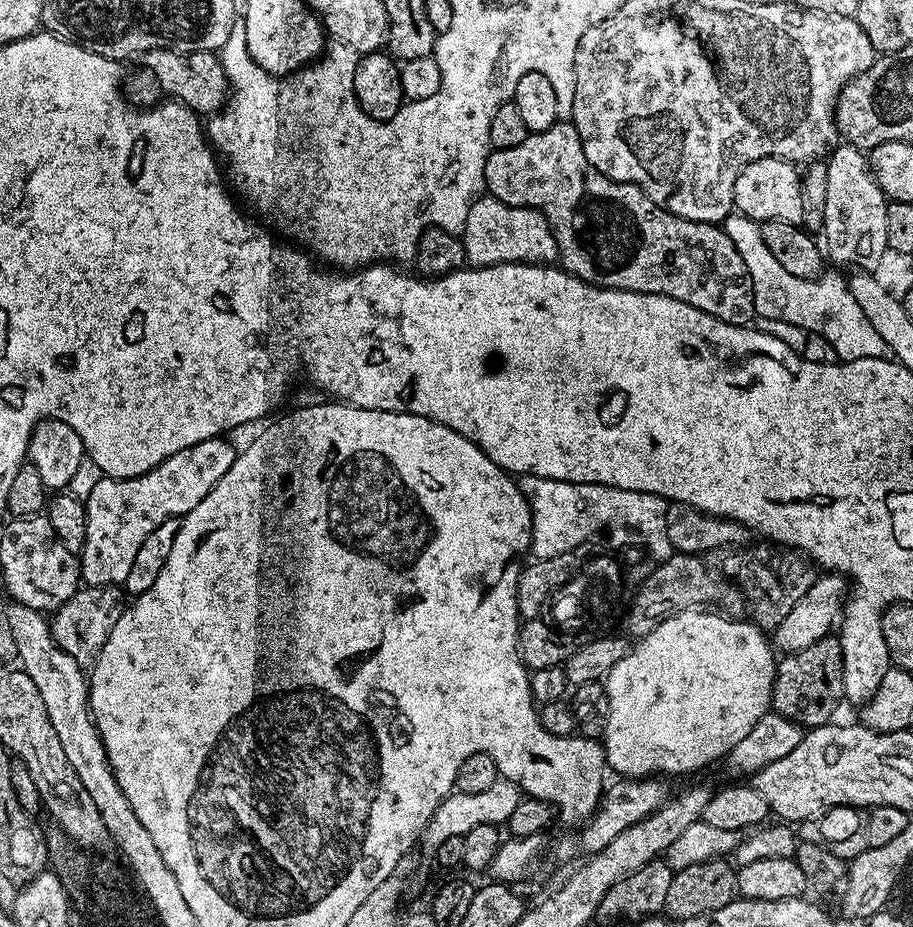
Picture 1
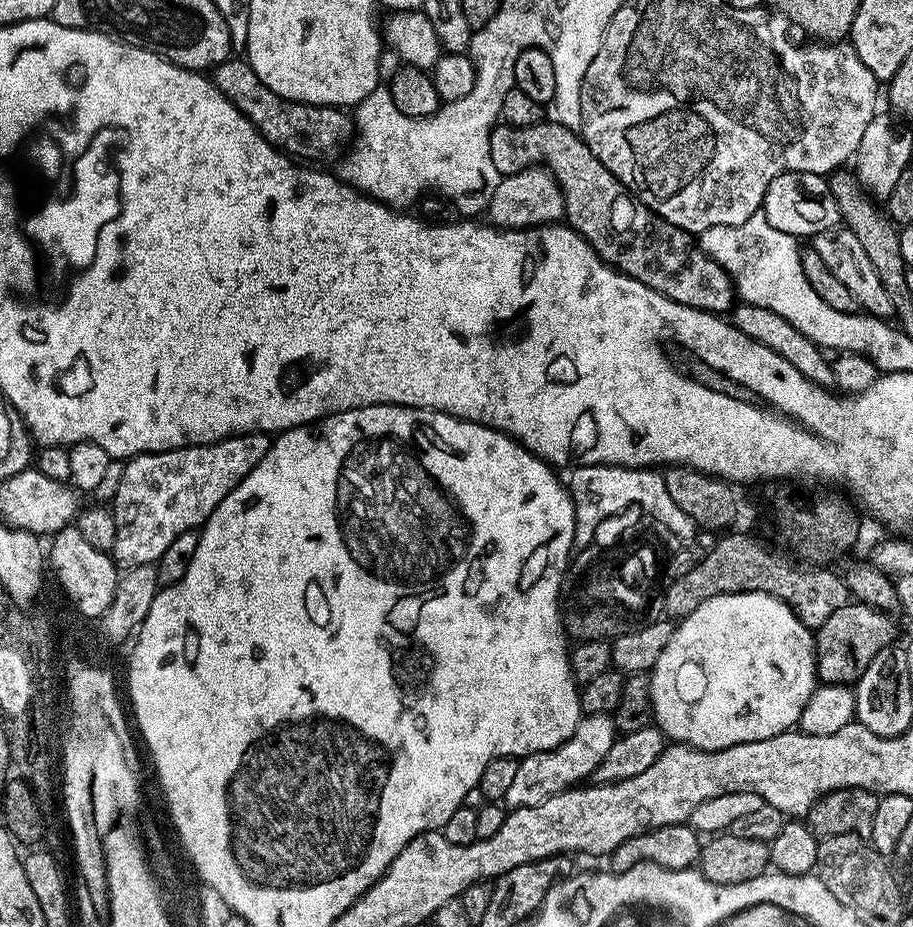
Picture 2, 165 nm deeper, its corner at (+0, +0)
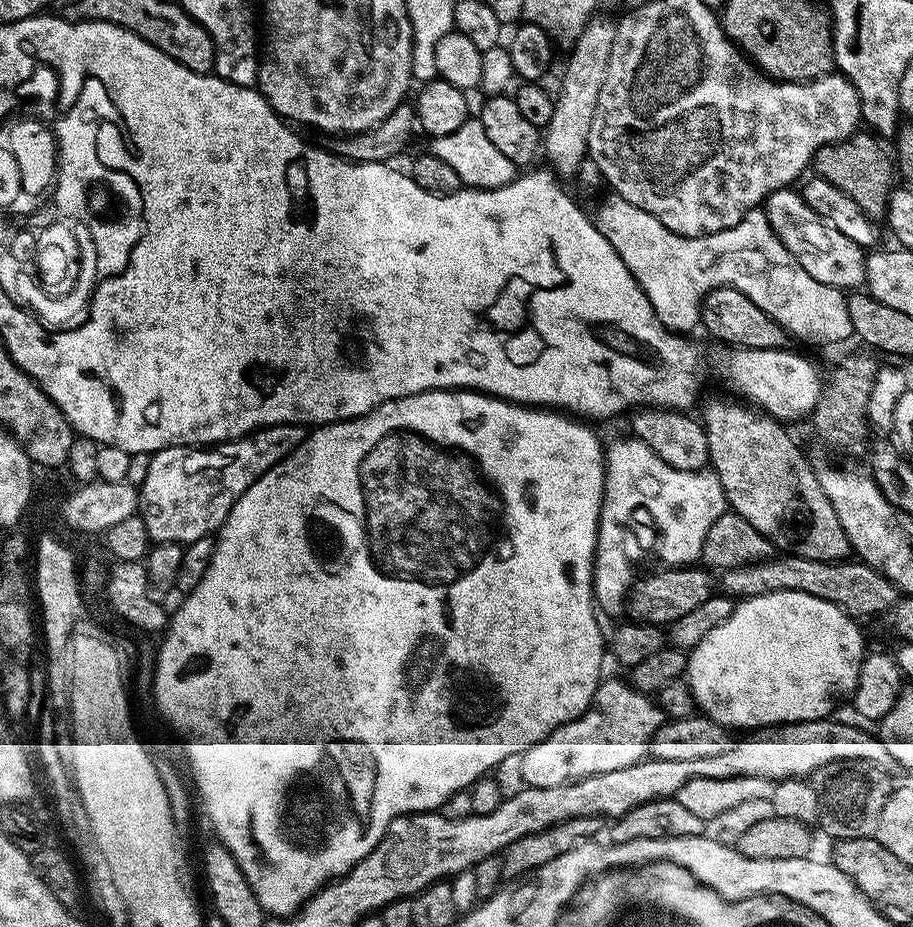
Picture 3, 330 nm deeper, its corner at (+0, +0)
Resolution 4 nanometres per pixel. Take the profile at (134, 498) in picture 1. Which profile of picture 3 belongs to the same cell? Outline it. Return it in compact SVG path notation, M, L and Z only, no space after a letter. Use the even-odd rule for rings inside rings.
M275 424L269 428L257 428L255 432L251 433L250 438L226 440L215 446L173 446L171 448L163 448L161 452L151 453L146 478L138 487L138 515L140 521L146 526L149 541L155 542L156 544L179 544L181 546L187 546L193 544L198 538L219 533L220 527L224 525L226 518L230 514L230 510L234 506L234 502L238 502L238 498L242 498L244 491L249 488L259 476L266 474L266 470L270 470L274 467L279 460L285 460L285 458L302 443L305 435L305 429L299 424Z

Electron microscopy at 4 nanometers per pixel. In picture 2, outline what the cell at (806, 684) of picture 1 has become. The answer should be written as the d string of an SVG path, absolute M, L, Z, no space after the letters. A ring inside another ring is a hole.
M849 602L842 606L842 610L834 610L826 622L822 622L820 628L815 629L816 638L816 675L826 684L855 685L856 679L864 673L870 658L878 654L878 650L889 647L896 636L896 624L893 617L887 612L879 612L877 608L871 608L859 602Z

